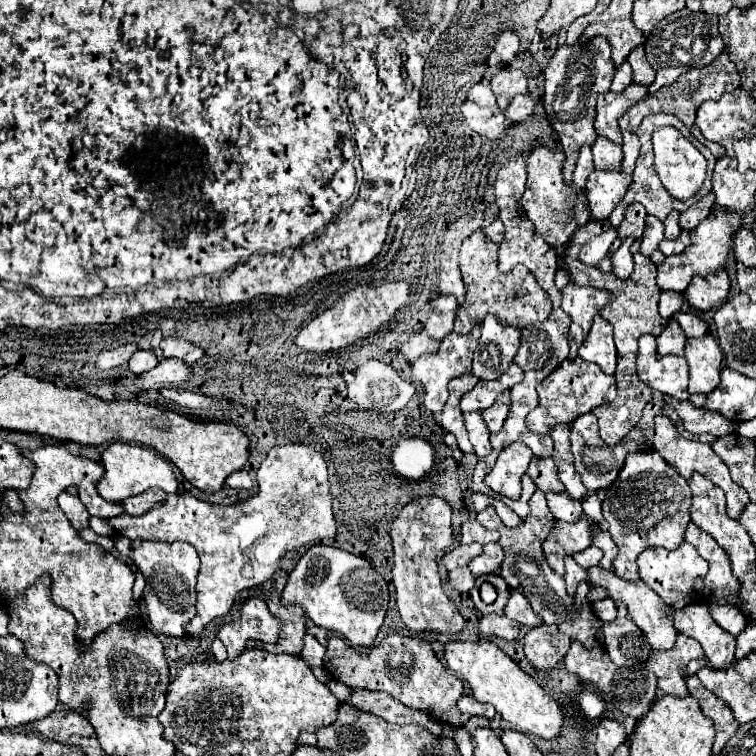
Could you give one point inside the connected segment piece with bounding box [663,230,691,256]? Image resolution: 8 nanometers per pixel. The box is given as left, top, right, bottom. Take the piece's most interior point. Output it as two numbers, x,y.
677,246

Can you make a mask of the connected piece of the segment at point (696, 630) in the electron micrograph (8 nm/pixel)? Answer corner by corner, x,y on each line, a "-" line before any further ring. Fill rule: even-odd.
689,604
675,612
677,632
695,638
717,670
727,668
735,660
735,636
725,632
711,616
707,604

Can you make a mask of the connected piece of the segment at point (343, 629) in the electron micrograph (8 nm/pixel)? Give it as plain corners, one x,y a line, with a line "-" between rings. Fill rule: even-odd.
311,546
289,574
283,598
299,604
321,628
341,634
353,646
371,646
387,612
389,590
385,578
365,560
331,546

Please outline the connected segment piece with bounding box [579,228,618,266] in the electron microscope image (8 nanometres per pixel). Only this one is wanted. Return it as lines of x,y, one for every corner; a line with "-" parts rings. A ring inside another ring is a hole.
611,228
607,232
595,236
593,240
589,240
587,244
581,246
579,260
589,264
589,266
595,266
597,262
601,262
607,256
607,250
609,250
609,246
613,244
613,240
617,238
617,235
617,230

